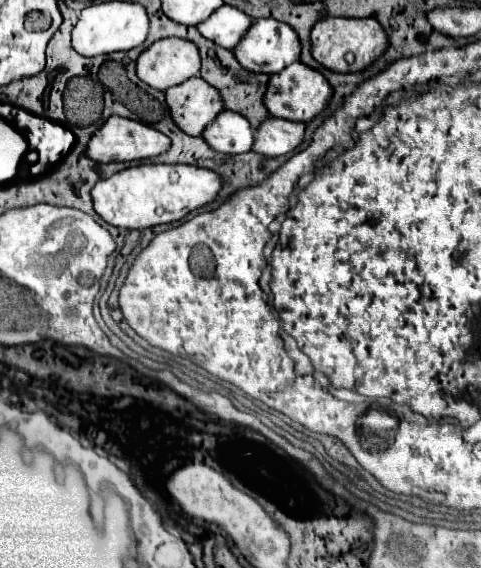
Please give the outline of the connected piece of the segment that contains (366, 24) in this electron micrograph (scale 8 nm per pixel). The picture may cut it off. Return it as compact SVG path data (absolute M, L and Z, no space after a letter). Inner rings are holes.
M327 16L311 28L311 54L313 58L333 72L359 72L379 58L387 48L385 32L373 18L335 18Z

